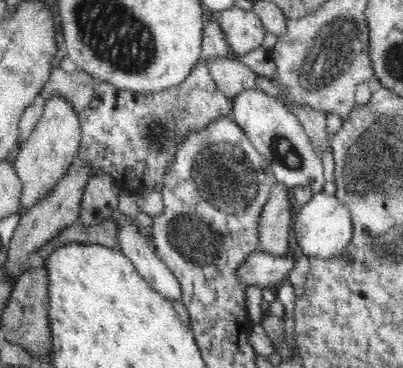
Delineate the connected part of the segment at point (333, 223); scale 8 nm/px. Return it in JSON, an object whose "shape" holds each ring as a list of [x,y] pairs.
{"shape":[[[323,191],[312,192],[311,195],[293,217],[291,229],[294,231],[294,239],[300,251],[308,257],[331,258],[340,255],[352,235],[349,211],[335,195],[328,195]]]}

